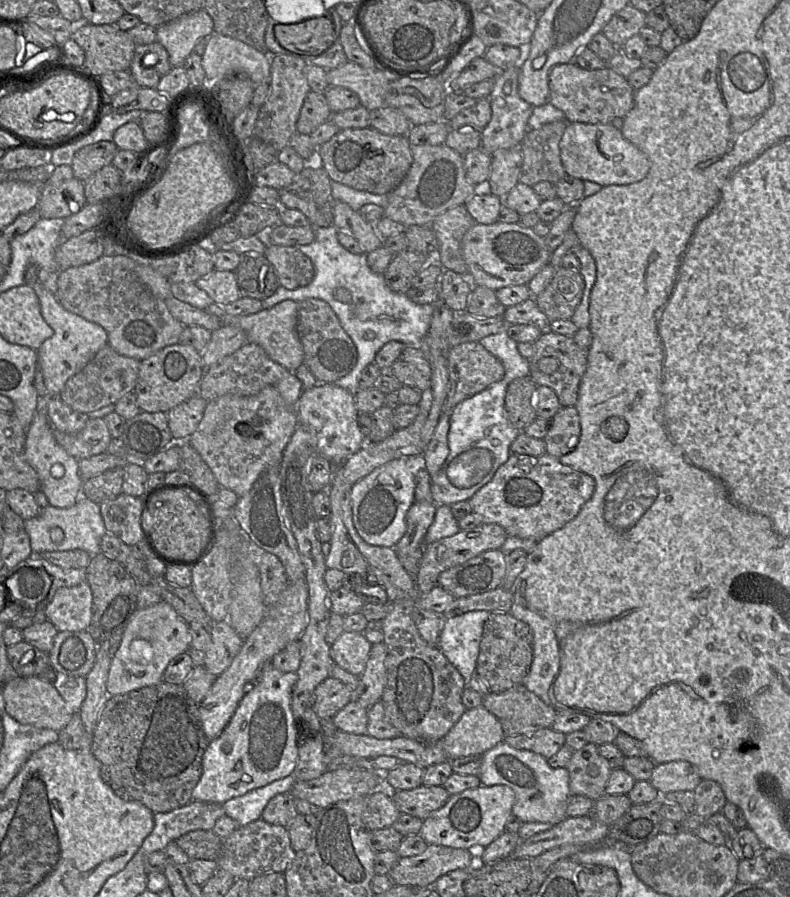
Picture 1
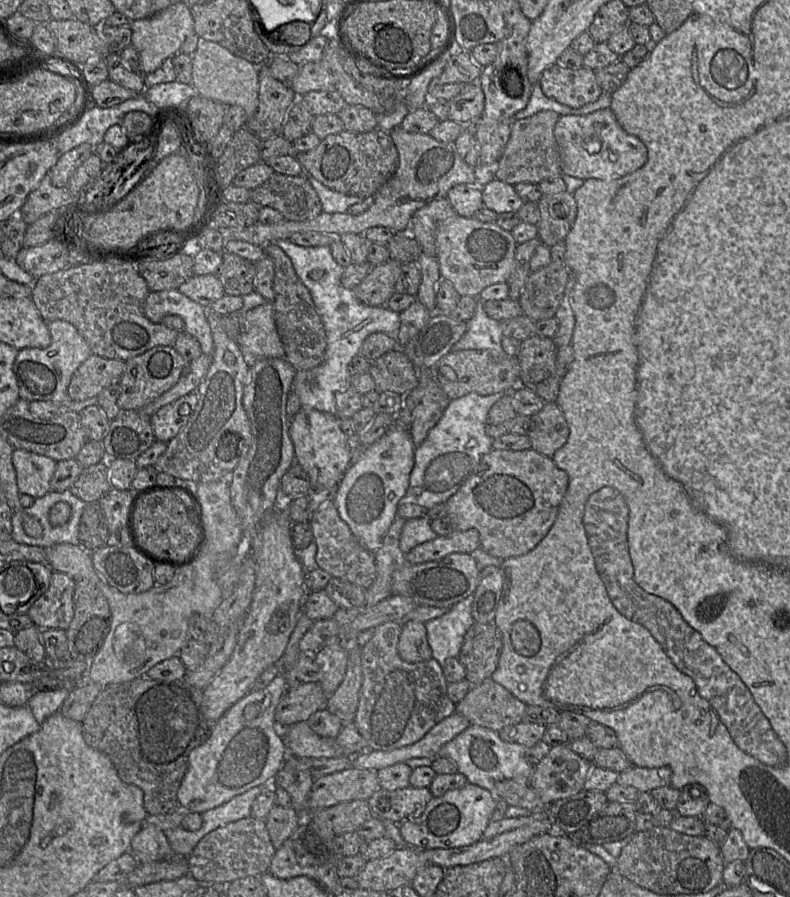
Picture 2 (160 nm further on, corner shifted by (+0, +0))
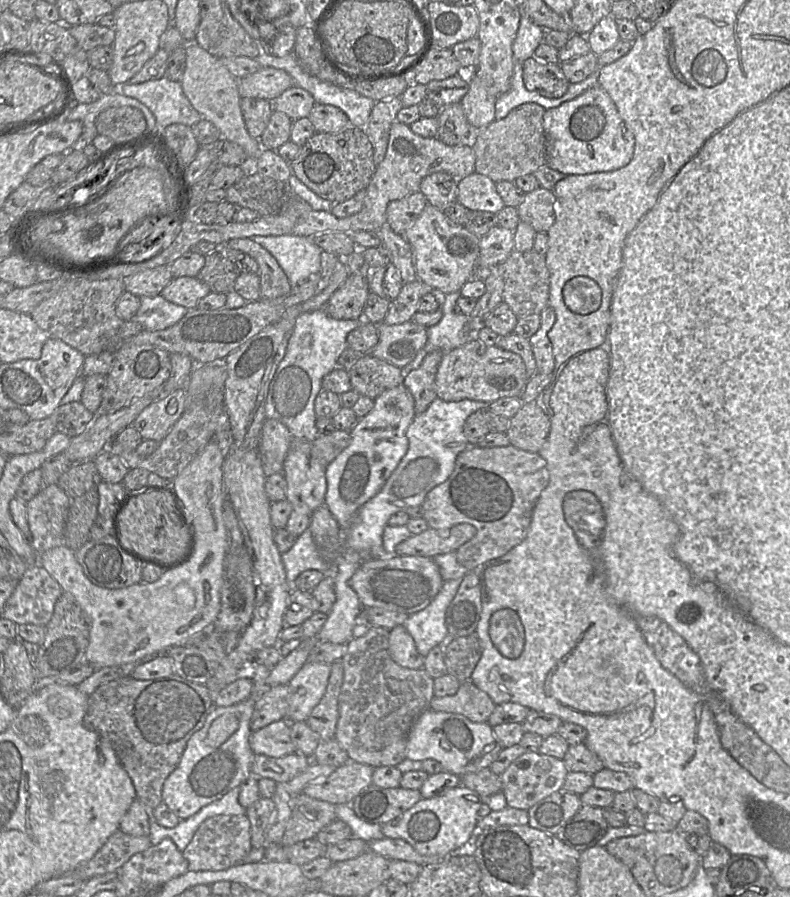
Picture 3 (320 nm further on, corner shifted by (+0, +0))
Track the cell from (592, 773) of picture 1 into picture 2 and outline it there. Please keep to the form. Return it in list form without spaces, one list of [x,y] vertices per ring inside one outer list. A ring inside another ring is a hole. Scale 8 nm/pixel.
[[[568,745],[554,746],[534,767],[529,785],[546,805],[584,790],[594,765]]]

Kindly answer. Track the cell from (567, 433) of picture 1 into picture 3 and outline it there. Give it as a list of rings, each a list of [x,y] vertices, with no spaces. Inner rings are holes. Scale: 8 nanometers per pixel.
[[[531,401],[523,404],[510,418],[510,426],[506,434],[511,446],[538,453],[548,438],[550,428],[549,417],[535,401]]]

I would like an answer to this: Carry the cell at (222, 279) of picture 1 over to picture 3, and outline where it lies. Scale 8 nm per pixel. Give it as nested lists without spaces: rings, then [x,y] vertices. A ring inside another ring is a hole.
[[[177,277],[170,281],[160,295],[171,303],[193,309],[209,293],[210,288],[197,277]]]

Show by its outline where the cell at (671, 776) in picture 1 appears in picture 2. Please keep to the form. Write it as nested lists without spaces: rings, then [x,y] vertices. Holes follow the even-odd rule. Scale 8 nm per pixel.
[[[633,766],[618,773],[617,784],[635,787],[640,792],[650,793],[651,790],[669,786],[672,770],[668,766],[646,768]]]

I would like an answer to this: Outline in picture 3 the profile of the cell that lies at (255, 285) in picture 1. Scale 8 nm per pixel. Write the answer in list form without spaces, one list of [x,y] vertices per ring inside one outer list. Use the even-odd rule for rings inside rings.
[[[213,251],[205,256],[205,263],[197,278],[204,282],[211,292],[234,292],[234,284],[241,273],[234,263],[220,252]]]

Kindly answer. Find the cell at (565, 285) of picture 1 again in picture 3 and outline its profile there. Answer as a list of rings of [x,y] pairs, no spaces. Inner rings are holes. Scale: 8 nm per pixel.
[[[513,250],[506,260],[497,266],[504,280],[503,301],[519,318],[540,314],[548,306],[550,291],[550,273],[545,256],[534,250],[519,252]]]

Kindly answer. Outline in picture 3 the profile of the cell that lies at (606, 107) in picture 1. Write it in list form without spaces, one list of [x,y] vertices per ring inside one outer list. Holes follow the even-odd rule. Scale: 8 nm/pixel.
[[[533,57],[522,63],[522,77],[528,91],[551,99],[562,97],[570,84],[560,65],[540,64]]]

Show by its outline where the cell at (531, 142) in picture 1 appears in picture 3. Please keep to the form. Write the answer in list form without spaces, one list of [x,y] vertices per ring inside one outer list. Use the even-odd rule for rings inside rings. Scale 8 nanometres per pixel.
[[[524,103],[514,108],[505,118],[494,120],[485,128],[472,131],[472,145],[475,152],[475,171],[488,176],[493,182],[513,182],[518,177],[533,174],[538,168],[547,165],[547,146],[543,128],[545,109],[535,103]]]

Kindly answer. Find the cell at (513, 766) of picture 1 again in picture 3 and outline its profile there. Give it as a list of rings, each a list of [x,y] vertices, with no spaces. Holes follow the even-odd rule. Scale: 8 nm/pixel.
[[[429,708],[417,718],[409,732],[406,758],[414,761],[434,759],[443,766],[443,772],[451,772],[460,777],[488,768],[502,749],[487,722],[472,722],[461,714],[438,712]]]

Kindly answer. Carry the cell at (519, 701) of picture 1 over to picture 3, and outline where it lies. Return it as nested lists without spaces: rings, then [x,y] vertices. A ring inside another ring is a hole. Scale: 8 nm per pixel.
[[[472,681],[461,682],[454,695],[434,697],[430,709],[438,712],[461,714],[472,722],[485,723],[495,709],[492,699]]]

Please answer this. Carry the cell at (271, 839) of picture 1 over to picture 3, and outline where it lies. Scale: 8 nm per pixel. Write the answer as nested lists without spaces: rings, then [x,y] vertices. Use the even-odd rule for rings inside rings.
[[[216,815],[200,824],[182,855],[190,871],[219,871],[243,863],[251,850],[248,817],[246,815]]]

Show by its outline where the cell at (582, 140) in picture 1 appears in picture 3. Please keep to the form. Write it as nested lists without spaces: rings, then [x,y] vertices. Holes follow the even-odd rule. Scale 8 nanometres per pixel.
[[[600,86],[591,87],[574,99],[546,110],[543,128],[547,165],[566,176],[618,170],[633,157],[634,136],[620,117],[614,102]]]

